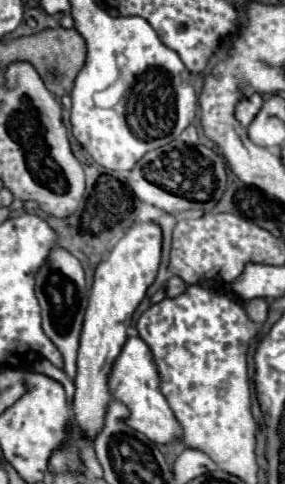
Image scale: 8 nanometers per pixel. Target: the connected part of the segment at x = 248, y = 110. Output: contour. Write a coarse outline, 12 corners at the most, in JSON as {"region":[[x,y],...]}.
{"region":[[251,95],[237,105],[237,119],[243,127],[255,119],[263,99]]}

